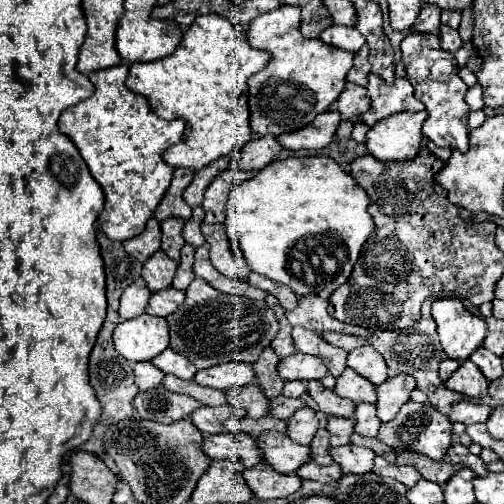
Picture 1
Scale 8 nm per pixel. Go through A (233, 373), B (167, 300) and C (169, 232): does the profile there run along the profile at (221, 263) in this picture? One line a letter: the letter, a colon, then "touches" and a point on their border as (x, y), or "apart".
A: apart
B: apart
C: apart

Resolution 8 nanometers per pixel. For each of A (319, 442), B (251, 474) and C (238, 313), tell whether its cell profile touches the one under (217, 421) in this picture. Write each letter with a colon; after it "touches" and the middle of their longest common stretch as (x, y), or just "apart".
A: apart
B: apart
C: apart

